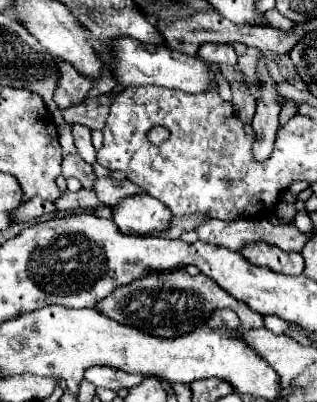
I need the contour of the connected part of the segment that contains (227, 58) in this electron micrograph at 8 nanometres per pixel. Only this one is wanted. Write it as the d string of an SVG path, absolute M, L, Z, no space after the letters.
M202 44L200 50L198 50L198 56L206 62L230 64L230 66L234 66L236 60L238 60L232 46L226 46L226 44Z

